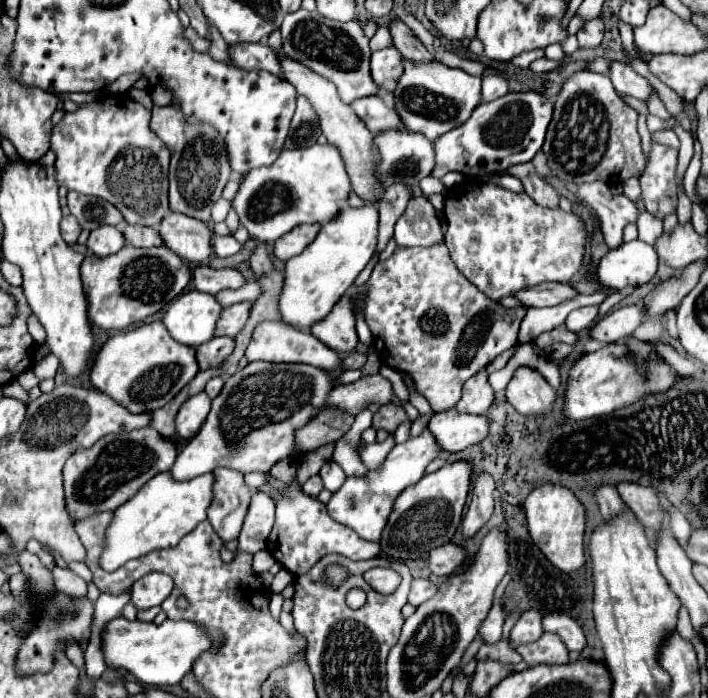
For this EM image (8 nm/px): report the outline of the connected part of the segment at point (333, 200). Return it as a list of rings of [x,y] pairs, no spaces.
[[[314,144],[310,148],[282,150],[272,166],[256,168],[246,174],[238,194],[232,200],[240,224],[252,240],[274,242],[298,224],[326,224],[338,214],[338,202],[352,192],[344,162],[330,144]]]

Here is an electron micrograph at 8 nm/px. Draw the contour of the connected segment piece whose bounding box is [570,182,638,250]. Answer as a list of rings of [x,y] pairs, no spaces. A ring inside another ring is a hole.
[[[592,182],[592,184],[578,184],[570,186],[578,200],[586,202],[600,220],[600,230],[604,234],[606,244],[614,250],[622,246],[624,228],[630,222],[636,222],[638,210],[630,198],[624,194],[612,194],[606,182]]]

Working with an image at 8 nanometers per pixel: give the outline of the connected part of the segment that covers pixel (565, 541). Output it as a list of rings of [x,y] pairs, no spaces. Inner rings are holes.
[[[548,484],[532,490],[524,502],[528,530],[534,544],[544,552],[544,556],[560,570],[574,572],[584,562],[584,530],[586,530],[586,508],[582,502],[576,502],[576,494],[564,486]]]

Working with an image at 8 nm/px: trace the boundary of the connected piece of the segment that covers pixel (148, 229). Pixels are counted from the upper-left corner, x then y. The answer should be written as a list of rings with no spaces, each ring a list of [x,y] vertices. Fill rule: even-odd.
[[[124,224],[122,234],[124,234],[126,242],[132,244],[132,246],[136,246],[136,248],[162,246],[162,238],[156,232],[156,228],[152,228],[152,226],[132,226],[132,224]]]

